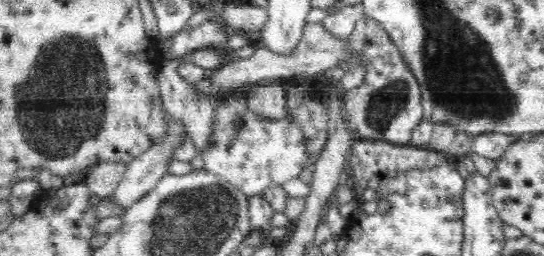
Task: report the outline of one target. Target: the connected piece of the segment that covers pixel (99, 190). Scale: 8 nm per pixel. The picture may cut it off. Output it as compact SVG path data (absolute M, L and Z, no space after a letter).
M101 161L101 163L97 163L97 165L89 168L88 173L78 180L84 182L94 195L100 198L109 197L115 191L118 183L121 182L121 179L123 179L126 167L127 165L120 161Z

